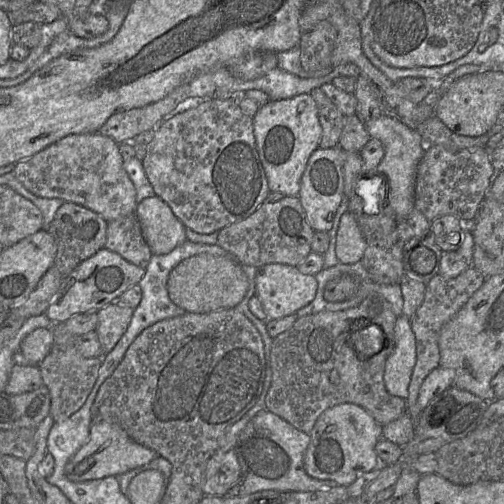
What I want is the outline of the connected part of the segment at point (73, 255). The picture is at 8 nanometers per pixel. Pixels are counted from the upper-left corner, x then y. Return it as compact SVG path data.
M64 202L56 211L48 227L56 244L54 265L63 278L67 277L80 263L105 246L108 222L96 212L73 202Z

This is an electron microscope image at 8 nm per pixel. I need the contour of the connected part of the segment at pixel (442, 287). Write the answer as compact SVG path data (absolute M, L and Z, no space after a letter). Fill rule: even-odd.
M471 266L455 278L445 278L440 274L434 276L426 285L422 304L410 318L411 327L416 340L416 364L413 368L406 398L406 412L416 421L421 411L418 407L420 387L428 374L439 367L440 349L439 335L442 327L466 304L470 297L483 285L485 276Z

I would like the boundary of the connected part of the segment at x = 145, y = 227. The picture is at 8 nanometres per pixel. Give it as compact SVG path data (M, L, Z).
M157 196L138 203L135 215L152 254L168 254L188 240L184 224L169 205Z

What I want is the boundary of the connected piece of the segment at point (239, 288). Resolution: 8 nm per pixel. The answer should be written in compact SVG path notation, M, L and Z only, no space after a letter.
M200 254L181 261L170 272L167 290L173 303L186 312L208 313L236 307L248 289L248 278L242 264L231 256Z

